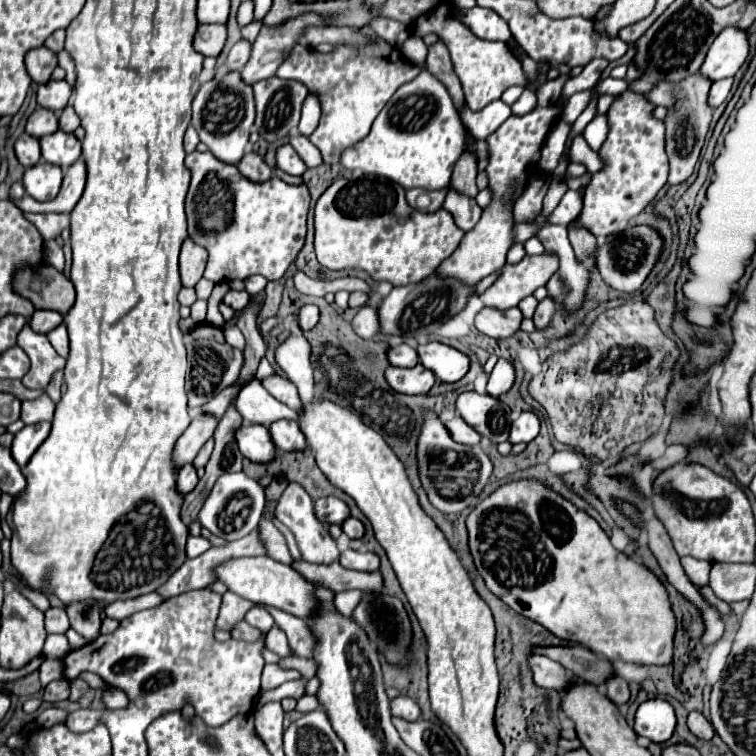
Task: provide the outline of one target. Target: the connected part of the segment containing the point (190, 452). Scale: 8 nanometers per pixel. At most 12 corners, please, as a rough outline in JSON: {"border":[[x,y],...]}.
{"border":[[196,414],[178,438],[174,462],[192,462],[220,418]]}

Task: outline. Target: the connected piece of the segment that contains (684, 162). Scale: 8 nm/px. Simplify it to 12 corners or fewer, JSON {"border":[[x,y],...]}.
{"border":[[700,72],[644,96],[666,106],[668,184],[692,172],[712,120]]}

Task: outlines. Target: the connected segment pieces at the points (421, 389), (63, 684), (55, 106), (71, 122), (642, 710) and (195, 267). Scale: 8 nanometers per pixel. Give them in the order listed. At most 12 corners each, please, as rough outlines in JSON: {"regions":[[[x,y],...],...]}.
{"regions":[[[420,364],[390,366],[388,386],[400,394],[426,394],[436,382]],[[65,679],[52,681],[43,697],[68,699],[70,686]],[[66,80],[38,86],[36,102],[48,110],[62,110],[72,88]],[[72,106],[60,112],[58,128],[74,132],[80,118]],[[666,700],[640,704],[636,734],[670,740],[676,726],[674,708]],[[184,240],[180,250],[182,286],[196,286],[206,250]]]}

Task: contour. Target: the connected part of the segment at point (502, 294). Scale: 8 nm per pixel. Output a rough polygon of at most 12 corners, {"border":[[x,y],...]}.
{"border":[[556,254],[524,256],[480,296],[514,308],[556,274]]}

